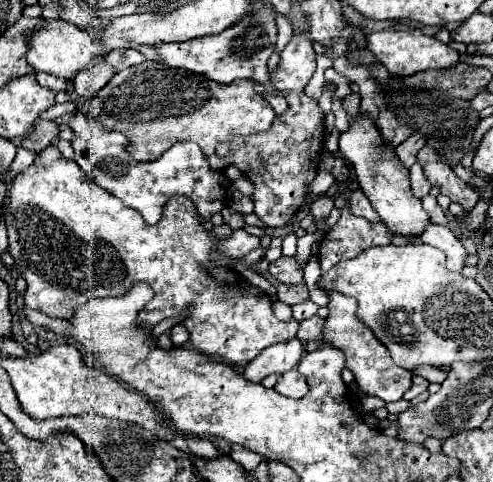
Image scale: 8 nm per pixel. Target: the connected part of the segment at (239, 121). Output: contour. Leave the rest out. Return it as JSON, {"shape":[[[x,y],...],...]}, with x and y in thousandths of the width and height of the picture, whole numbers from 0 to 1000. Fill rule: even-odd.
{"shape":[[[292,127],[235,151],[183,210],[178,243],[191,255],[207,255],[215,268],[243,272],[260,288],[260,317],[276,334],[308,334],[353,297],[389,293],[402,297],[430,351],[454,351],[454,334],[434,317],[446,293],[540,272],[552,259],[556,226],[515,193],[517,172],[513,164],[479,164],[475,172],[450,176],[414,164],[414,156]]]}

